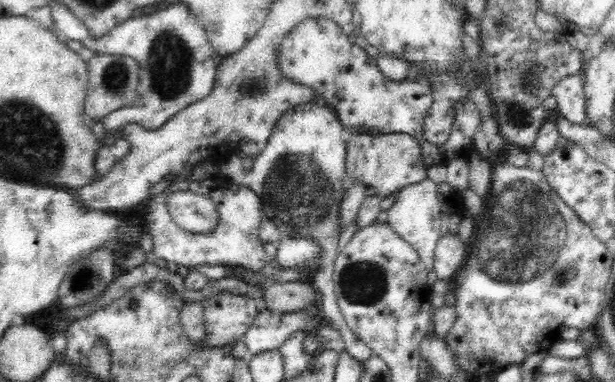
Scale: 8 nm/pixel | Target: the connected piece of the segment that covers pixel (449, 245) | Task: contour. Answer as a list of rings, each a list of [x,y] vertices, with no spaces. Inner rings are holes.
[[[458,234],[456,236],[442,236],[436,244],[433,256],[433,271],[438,280],[454,281],[458,270],[466,262],[469,247]]]

